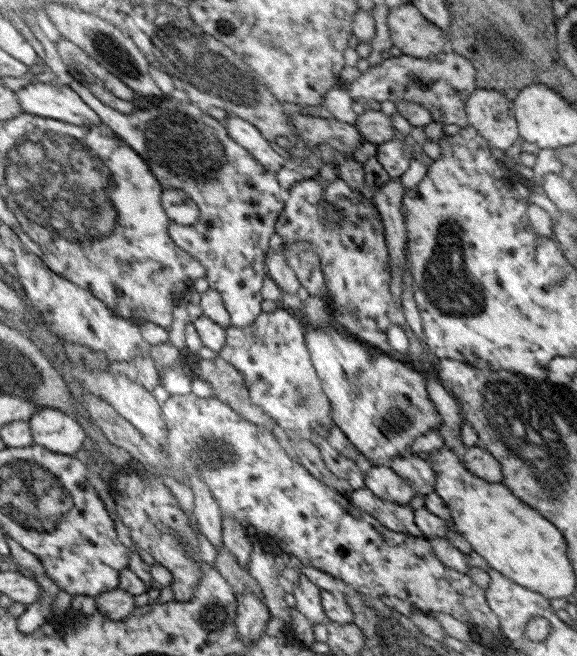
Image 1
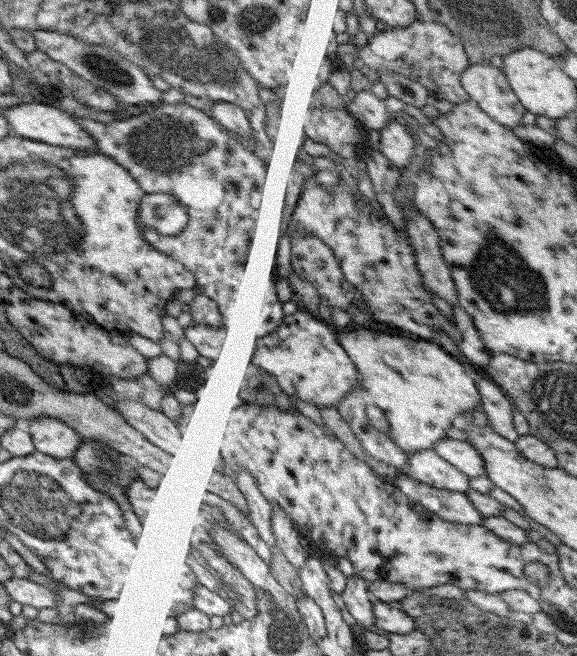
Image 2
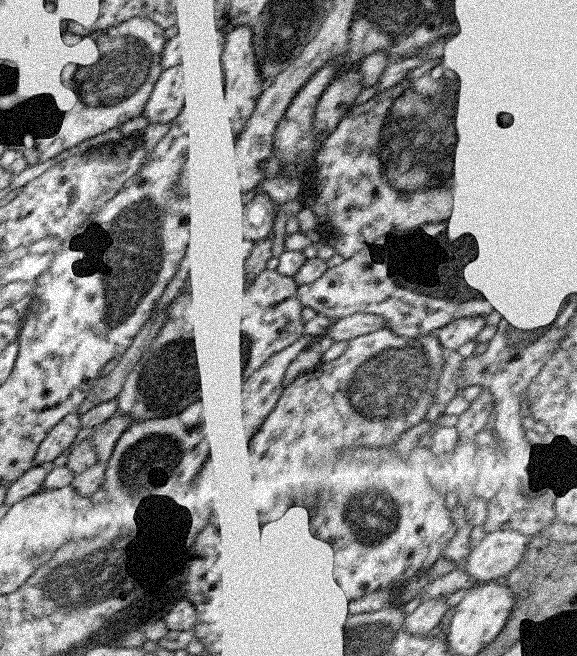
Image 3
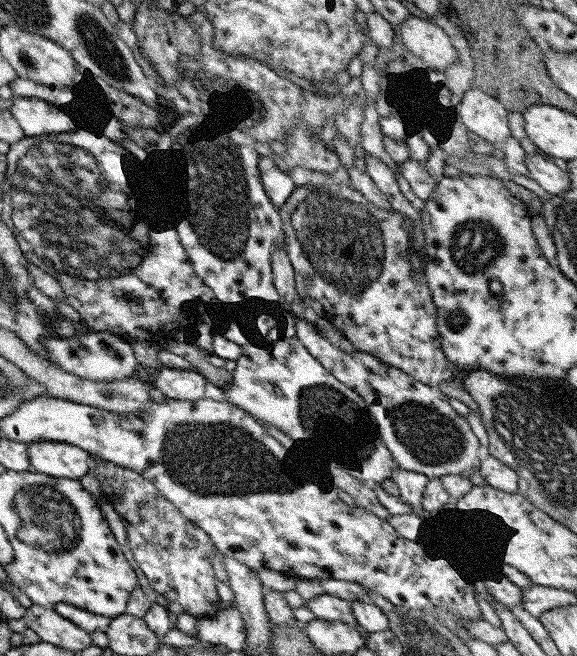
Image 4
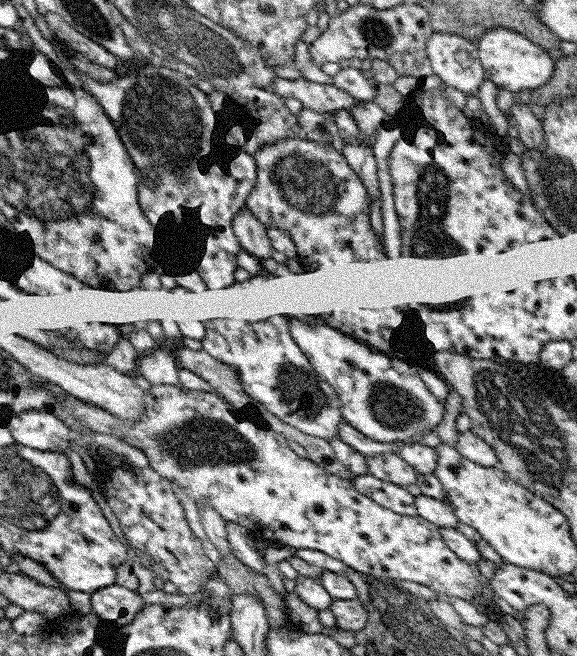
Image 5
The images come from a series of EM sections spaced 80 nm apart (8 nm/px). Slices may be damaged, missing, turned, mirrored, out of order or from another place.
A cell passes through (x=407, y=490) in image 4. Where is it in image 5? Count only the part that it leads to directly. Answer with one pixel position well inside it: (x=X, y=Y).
(x=370, y=448)

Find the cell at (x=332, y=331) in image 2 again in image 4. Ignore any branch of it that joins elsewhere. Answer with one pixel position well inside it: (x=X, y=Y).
(x=283, y=385)

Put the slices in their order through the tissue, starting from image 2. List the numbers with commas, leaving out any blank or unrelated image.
2, 1, 5, 3, 4

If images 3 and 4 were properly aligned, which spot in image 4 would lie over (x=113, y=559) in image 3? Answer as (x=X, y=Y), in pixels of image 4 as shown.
(x=531, y=451)

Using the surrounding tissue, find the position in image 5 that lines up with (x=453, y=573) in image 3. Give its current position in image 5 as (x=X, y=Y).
(x=474, y=97)

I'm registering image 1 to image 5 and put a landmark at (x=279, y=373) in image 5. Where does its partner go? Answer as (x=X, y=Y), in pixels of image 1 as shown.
(x=284, y=380)

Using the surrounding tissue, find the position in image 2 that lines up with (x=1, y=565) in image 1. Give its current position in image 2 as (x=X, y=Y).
(x=17, y=575)

